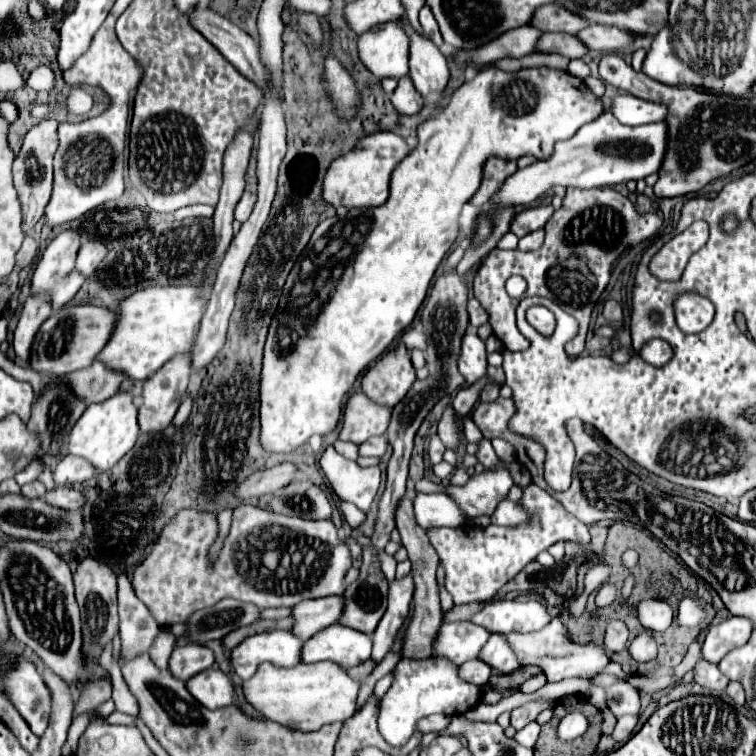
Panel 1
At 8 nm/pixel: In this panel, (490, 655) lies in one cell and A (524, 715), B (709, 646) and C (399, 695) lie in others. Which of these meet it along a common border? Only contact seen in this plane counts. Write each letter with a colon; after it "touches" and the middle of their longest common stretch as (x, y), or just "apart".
A: apart
B: apart
C: apart

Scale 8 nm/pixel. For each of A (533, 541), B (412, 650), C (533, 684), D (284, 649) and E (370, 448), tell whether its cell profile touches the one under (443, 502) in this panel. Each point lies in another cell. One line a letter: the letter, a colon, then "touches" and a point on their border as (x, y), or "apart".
A: touches (447, 526)
B: touches (415, 519)
C: apart
D: apart
E: apart

